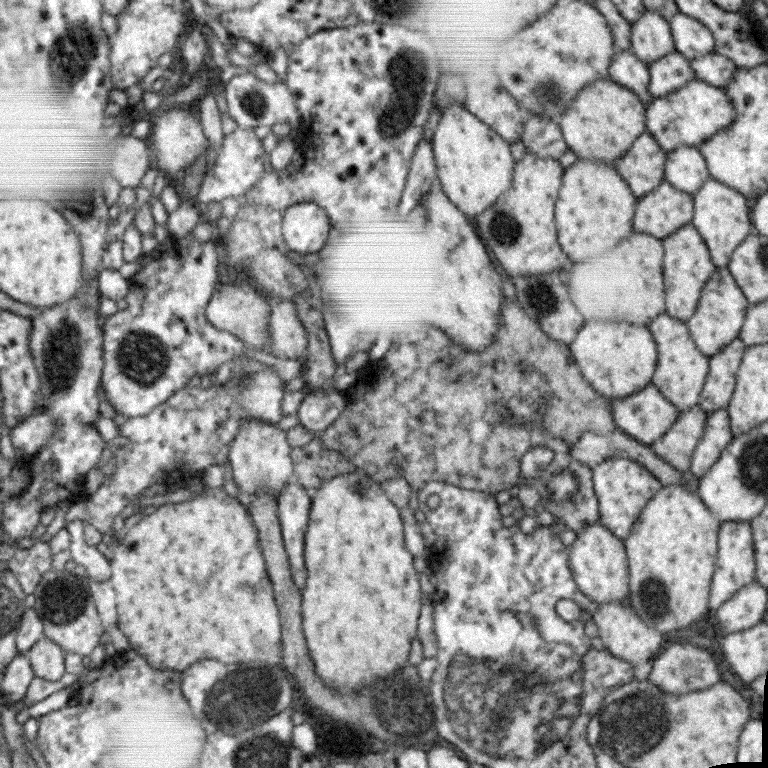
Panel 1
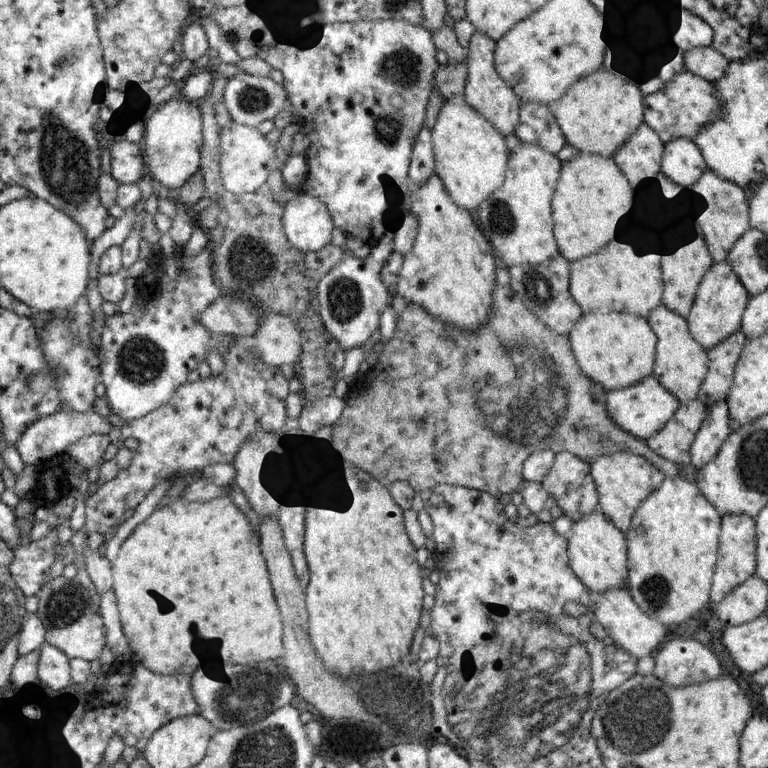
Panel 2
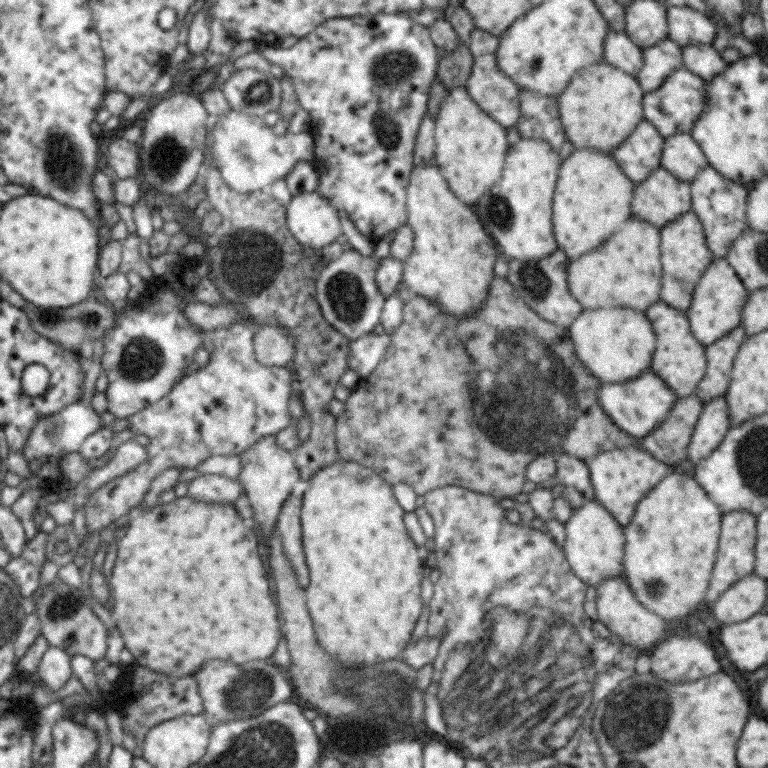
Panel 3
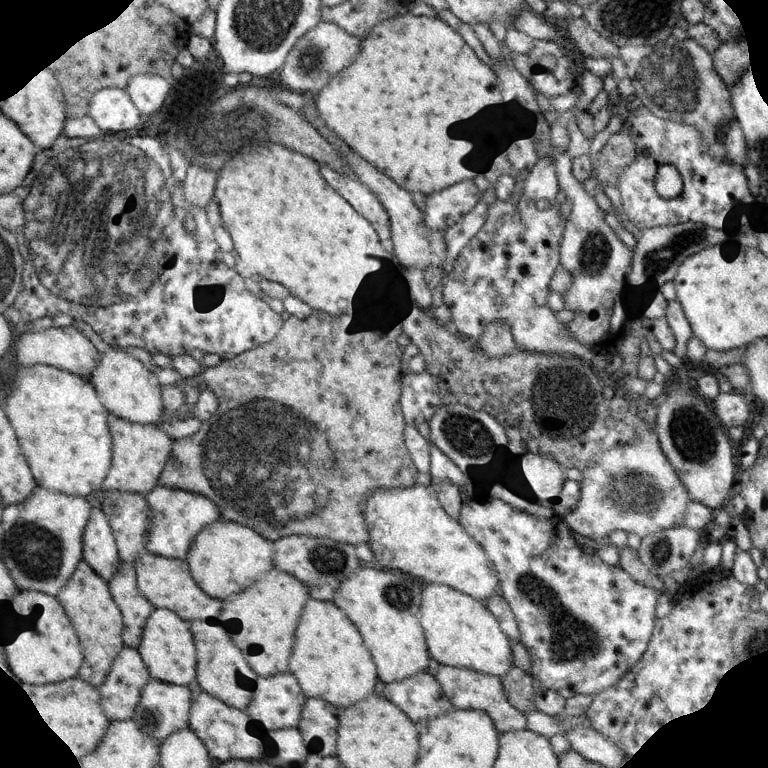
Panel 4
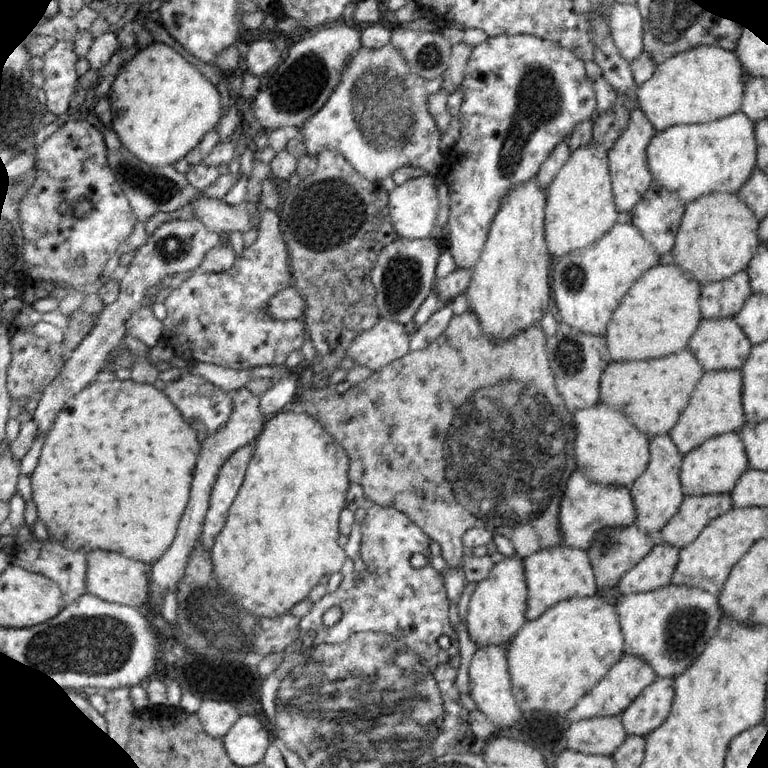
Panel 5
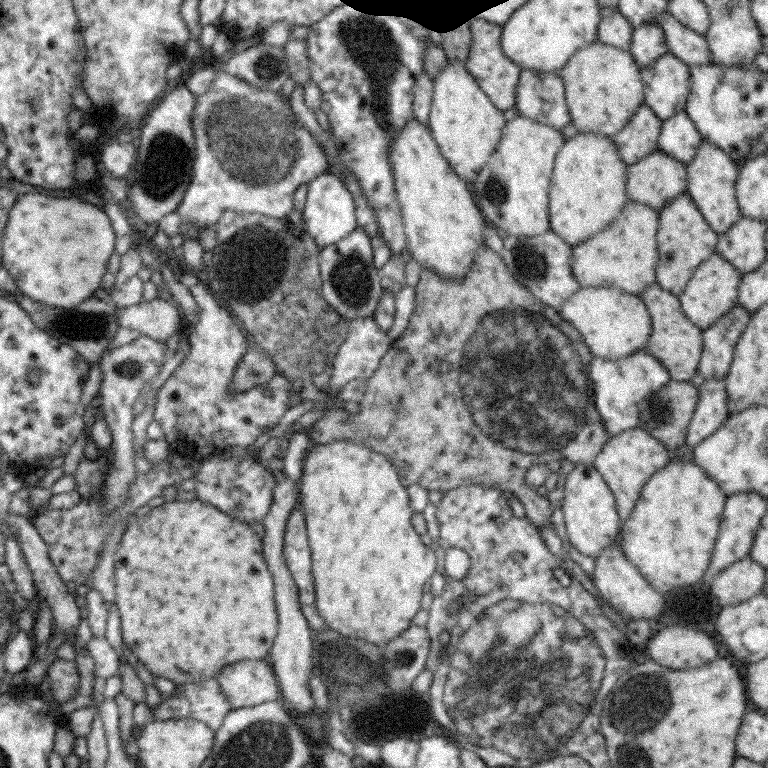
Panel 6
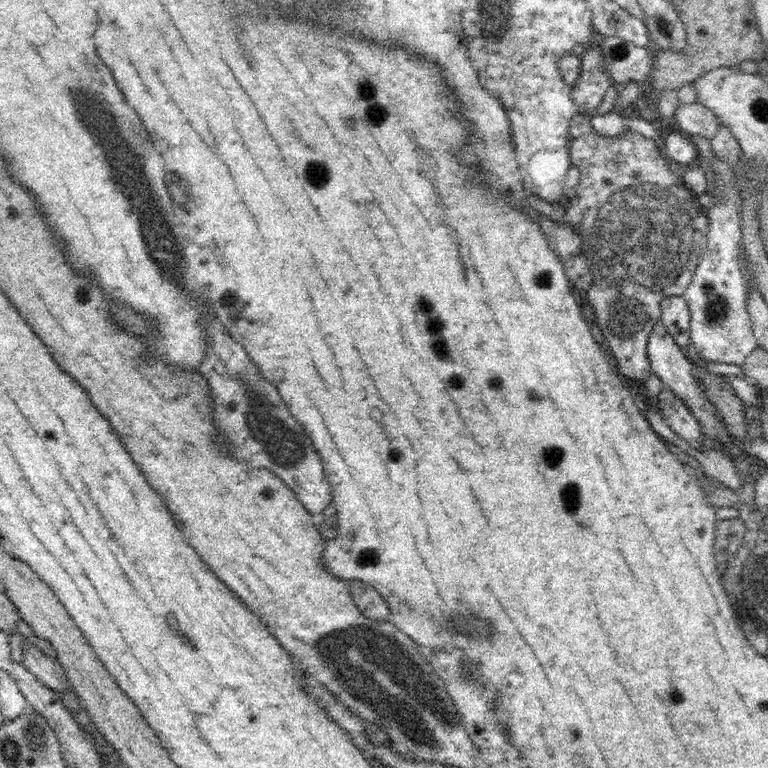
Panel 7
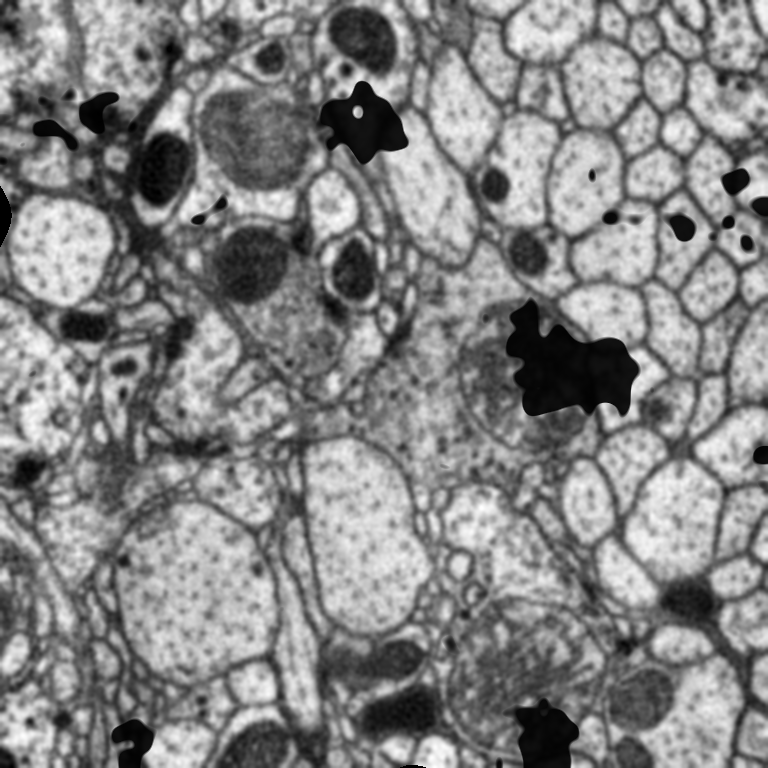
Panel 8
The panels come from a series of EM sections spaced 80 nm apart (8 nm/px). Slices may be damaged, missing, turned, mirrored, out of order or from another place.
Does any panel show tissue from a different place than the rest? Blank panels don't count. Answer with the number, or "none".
7

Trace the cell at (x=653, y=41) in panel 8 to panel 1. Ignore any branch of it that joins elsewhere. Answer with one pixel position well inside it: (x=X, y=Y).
(x=670, y=74)

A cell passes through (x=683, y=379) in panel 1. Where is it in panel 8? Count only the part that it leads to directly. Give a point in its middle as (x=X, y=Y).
(x=674, y=337)

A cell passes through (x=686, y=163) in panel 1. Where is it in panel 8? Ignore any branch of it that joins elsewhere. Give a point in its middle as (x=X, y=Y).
(x=680, y=132)

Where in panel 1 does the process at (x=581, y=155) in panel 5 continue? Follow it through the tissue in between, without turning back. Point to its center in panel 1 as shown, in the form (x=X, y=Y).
(x=474, y=165)

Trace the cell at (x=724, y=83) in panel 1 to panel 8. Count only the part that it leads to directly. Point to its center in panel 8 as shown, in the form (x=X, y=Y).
(x=689, y=46)

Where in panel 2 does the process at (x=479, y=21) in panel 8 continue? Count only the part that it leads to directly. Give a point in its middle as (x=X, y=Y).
(x=487, y=92)

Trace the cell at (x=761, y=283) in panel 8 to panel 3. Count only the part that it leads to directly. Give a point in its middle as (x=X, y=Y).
(x=765, y=309)

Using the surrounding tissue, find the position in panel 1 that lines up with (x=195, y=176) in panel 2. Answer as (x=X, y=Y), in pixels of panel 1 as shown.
(x=196, y=175)

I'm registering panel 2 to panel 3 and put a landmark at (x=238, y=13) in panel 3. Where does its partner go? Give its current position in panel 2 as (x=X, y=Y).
(x=236, y=14)

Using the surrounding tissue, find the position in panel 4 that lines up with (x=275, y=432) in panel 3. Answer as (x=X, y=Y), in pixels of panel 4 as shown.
(x=443, y=281)

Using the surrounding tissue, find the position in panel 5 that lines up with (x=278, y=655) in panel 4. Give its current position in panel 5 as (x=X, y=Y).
(x=675, y=368)

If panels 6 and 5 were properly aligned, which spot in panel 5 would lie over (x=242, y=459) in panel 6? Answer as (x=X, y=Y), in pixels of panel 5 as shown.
(x=223, y=380)

